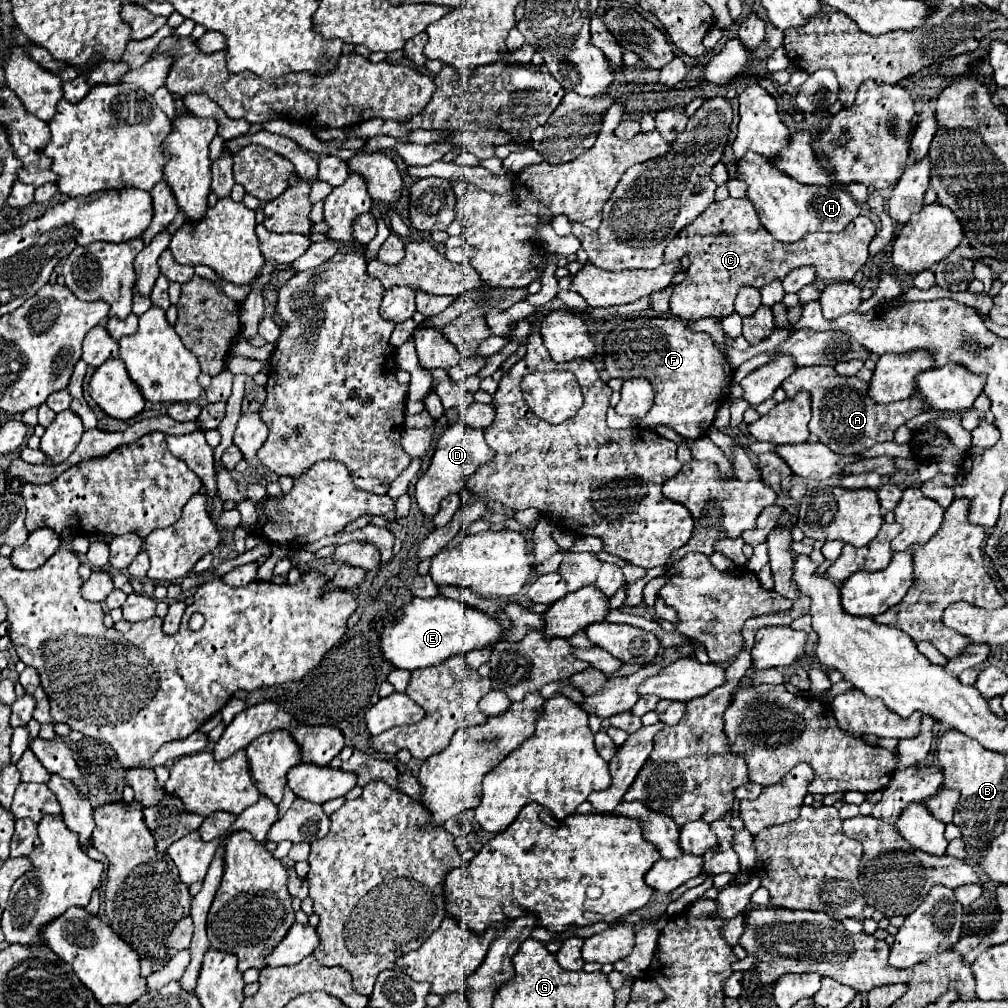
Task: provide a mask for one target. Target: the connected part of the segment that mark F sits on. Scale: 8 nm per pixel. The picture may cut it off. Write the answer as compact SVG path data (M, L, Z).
M678 317L622 321L606 337L606 371L612 377L644 377L654 387L654 405L638 421L644 429L656 431L664 425L686 439L698 439L712 427L718 407L730 395L732 367L726 355L714 347L708 333L696 333Z

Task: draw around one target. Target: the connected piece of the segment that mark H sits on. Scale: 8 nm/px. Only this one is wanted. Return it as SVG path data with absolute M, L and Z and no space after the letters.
M746 153L744 159L736 165L736 173L738 179L742 179L748 185L748 199L754 203L762 225L772 233L774 239L782 243L800 241L806 233L812 231L846 229L852 223L852 219L856 219L862 213L862 207L840 185L802 185L786 173L780 173L780 169L776 169L758 153Z

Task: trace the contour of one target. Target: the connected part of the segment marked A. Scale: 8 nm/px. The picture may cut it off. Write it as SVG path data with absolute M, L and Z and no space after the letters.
M804 367L796 369L784 383L782 389L786 397L796 397L798 391L808 391L812 397L812 419L810 419L810 433L818 435L820 443L828 445L834 453L840 455L854 455L870 449L876 443L892 441L894 433L900 425L908 423L912 417L924 411L924 403L918 395L896 401L892 405L878 405L868 395L868 383L860 381L858 377L842 377L834 371L834 367Z

